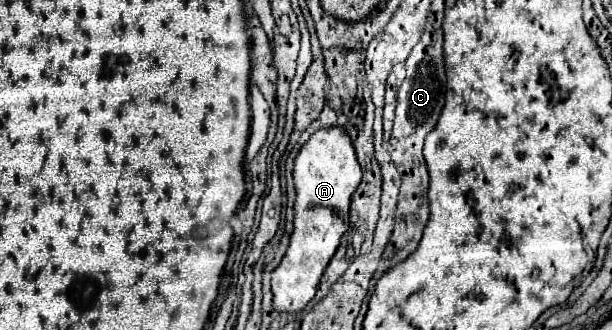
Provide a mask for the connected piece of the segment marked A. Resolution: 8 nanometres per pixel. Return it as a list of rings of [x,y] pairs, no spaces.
[[[342,128],[318,130],[294,160],[294,230],[288,250],[272,270],[272,308],[278,314],[300,312],[316,294],[318,282],[334,256],[348,224],[340,216],[348,216],[350,198],[362,178],[350,136]]]

